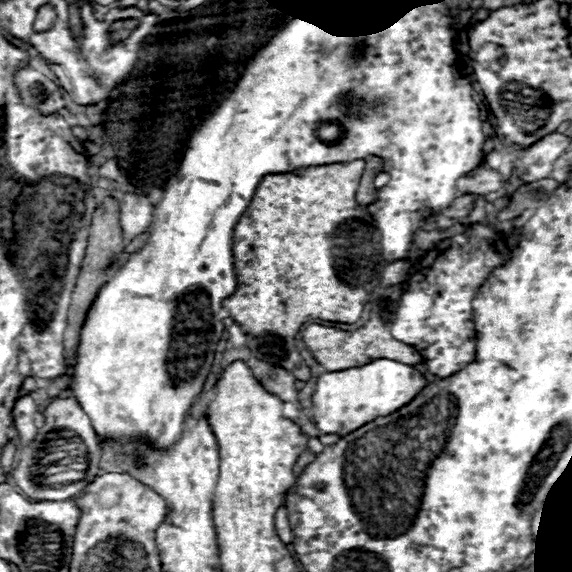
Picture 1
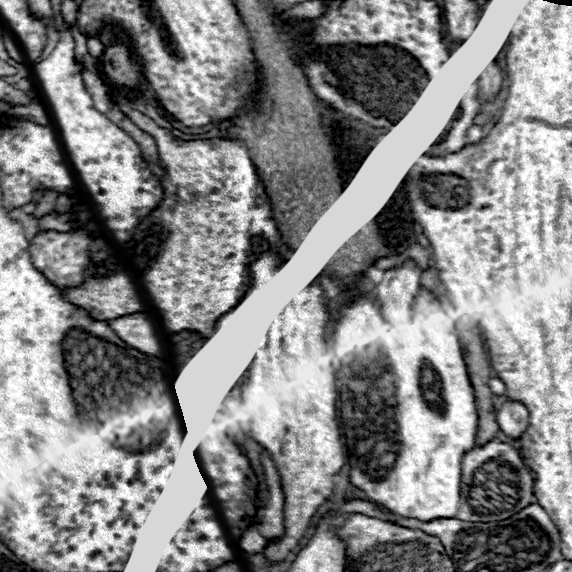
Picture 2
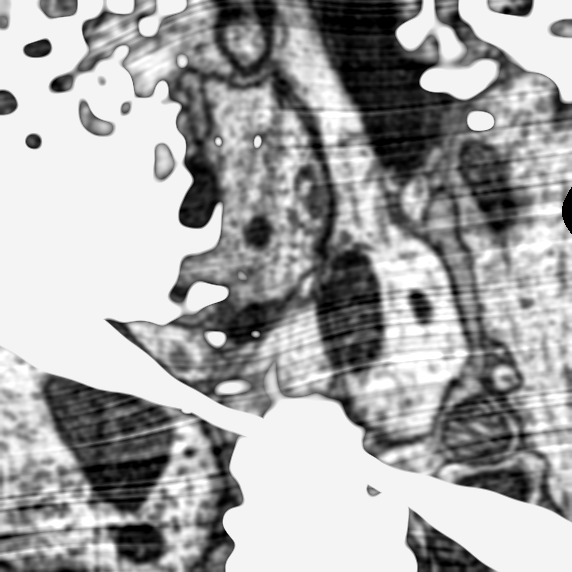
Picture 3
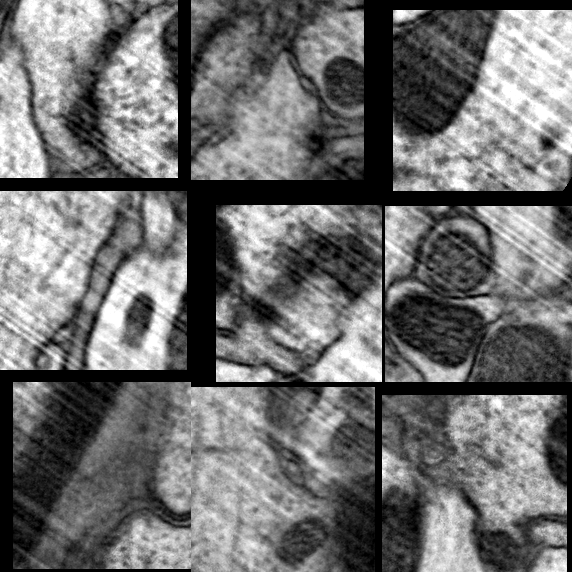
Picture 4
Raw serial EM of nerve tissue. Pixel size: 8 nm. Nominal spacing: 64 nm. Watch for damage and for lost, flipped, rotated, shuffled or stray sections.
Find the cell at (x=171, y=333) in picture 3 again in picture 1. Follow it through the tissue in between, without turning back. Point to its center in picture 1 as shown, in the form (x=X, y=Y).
(x=342, y=400)

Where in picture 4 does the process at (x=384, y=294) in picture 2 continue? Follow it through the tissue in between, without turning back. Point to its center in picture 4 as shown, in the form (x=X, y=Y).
(x=158, y=217)

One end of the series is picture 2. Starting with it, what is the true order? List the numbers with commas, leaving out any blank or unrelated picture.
2, 4, 3, 1

